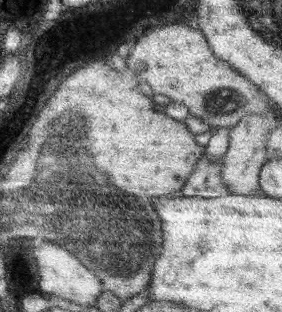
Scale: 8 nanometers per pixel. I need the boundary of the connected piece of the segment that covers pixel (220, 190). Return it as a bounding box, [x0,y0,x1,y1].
[183,154,230,198]

